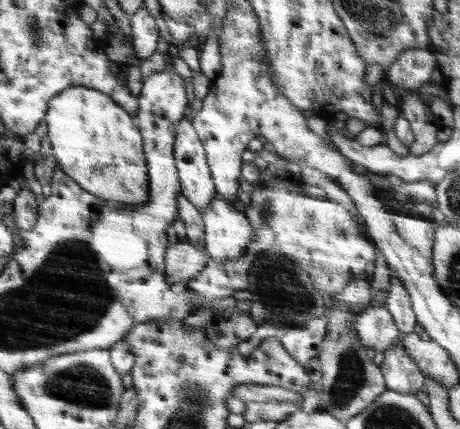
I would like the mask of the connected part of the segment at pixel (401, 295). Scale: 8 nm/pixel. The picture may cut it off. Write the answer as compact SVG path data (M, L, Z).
M390 272L390 289L385 307L392 315L400 334L410 334L410 332L415 330L417 324L412 305L410 304L410 295L406 292L405 286L399 280L397 274Z

